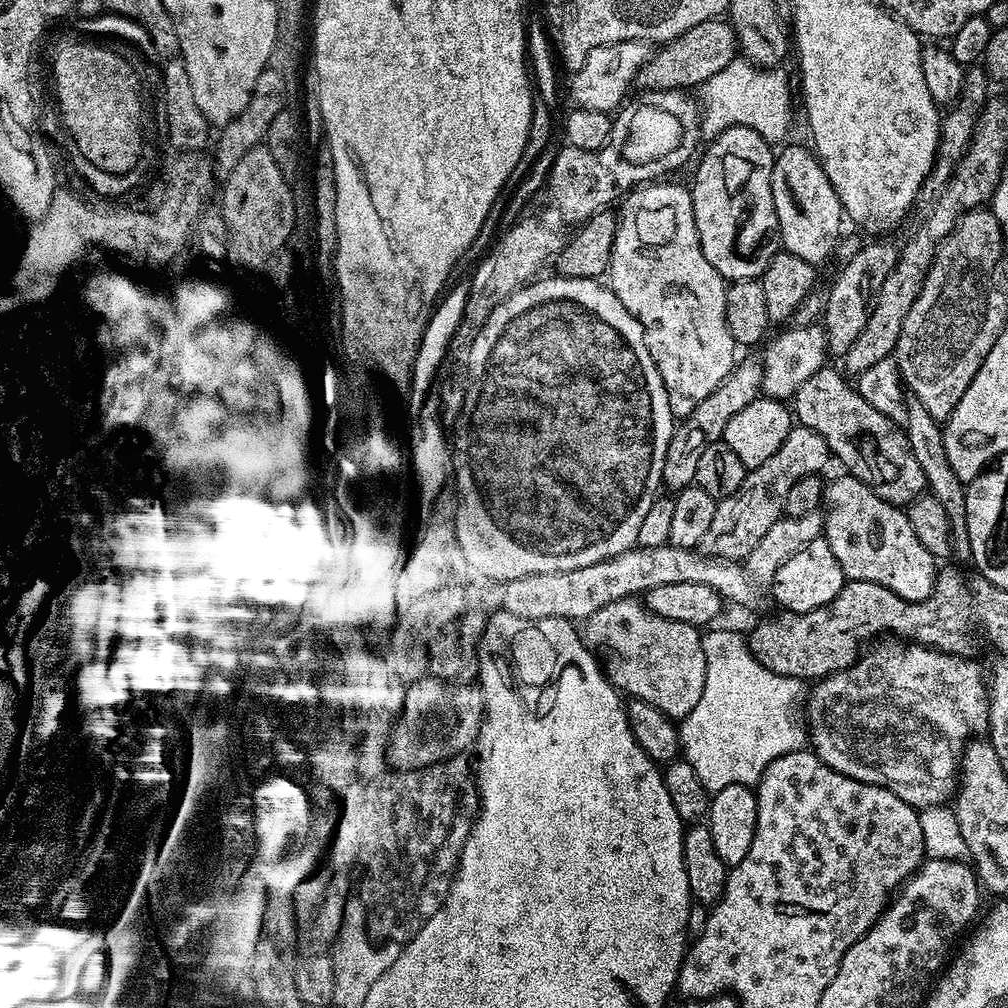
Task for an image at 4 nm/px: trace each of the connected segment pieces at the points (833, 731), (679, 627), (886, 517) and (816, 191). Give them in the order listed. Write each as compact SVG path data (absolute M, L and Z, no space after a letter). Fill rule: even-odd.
M888 638L869 647L860 659L846 670L836 672L833 676L826 676L811 685L806 696L806 736L810 741L811 751L815 752L822 762L826 762L826 766L855 780L890 790L898 794L898 798L902 798L902 802L906 802L911 808L923 810L947 805L953 799L958 788L960 762L966 751L966 745L975 737L972 736L975 732L987 733L989 715L990 688L986 683L985 669L983 672L974 661L967 660L964 656L951 656L948 650L937 650L931 646L905 642L899 638Z
M640 598L602 606L602 610L588 617L586 627L586 643L593 653L600 654L604 648L602 671L613 688L628 691L629 697L645 700L677 722L698 705L706 686L706 656L701 629L686 622L670 622L655 616Z
M851 474L837 480L829 479L824 486L823 539L827 540L834 558L842 566L848 580L878 582L894 590L904 600L918 602L934 590L938 560L918 542L914 526L910 526L903 507L886 502ZM828 508L828 512L827 512Z
M785 143L775 153L776 161L772 167L772 193L774 210L778 214L780 242L783 251L798 254L802 262L823 266L831 258L836 239L840 236L840 199L830 178L826 178L826 170L822 170L815 151L792 143Z

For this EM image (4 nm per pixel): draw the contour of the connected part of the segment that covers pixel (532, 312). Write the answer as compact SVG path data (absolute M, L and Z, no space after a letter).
M557 274L557 276L552 276L552 277L551 277L551 276L552 276L552 275L549 275L549 276L548 276L548 277L547 277L547 278L537 278L537 279L535 279L535 280L533 280L533 281L532 281L532 283L530 283L530 284L528 284L528 285L526 285L526 287L525 287L525 288L523 288L523 289L522 289L522 290L518 290L518 291L517 291L517 292L516 292L516 293L515 293L515 294L514 294L514 295L513 295L513 296L511 296L511 297L510 297L510 298L506 298L506 302L502 302L502 303L501 303L501 304L500 304L500 305L499 305L499 306L498 306L498 307L496 307L496 309L494 309L494 311L493 311L493 312L492 312L492 313L491 313L491 314L490 314L490 318L489 318L489 319L488 319L488 321L487 321L487 322L486 322L486 326L482 326L482 330L481 330L481 331L480 331L480 333L479 333L479 334L478 334L478 338L474 338L474 346L473 346L473 347L472 347L472 348L471 348L471 350L470 350L470 351L469 351L469 352L468 352L468 359L467 359L467 361L466 361L466 364L467 364L467 367L468 367L468 366L470 366L470 367L472 367L472 369L470 369L470 370L469 370L469 372L468 372L468 374L467 374L467 373L466 373L466 376L467 376L467 379L468 379L468 381L467 381L467 384L466 384L466 385L467 385L467 392L466 392L466 394L465 394L465 404L464 404L464 408L463 408L463 409L462 409L462 410L461 410L461 412L460 412L460 417L459 417L459 421L458 421L458 423L457 423L457 424L456 424L456 425L455 425L455 428L454 428L454 429L456 429L456 441L454 441L454 440L452 440L452 441L451 441L451 444L450 444L450 464L451 464L451 467L452 467L452 468L453 468L453 466L454 466L454 467L456 467L456 485L454 485L454 491L455 491L455 493L456 493L456 495L457 495L457 497L458 497L458 503L457 503L457 505L456 505L456 548L457 548L457 549L458 549L458 552L459 552L459 555L460 555L460 552L461 552L461 554L462 554L462 555L464 555L464 560L465 560L465 562L466 562L466 563L468 563L468 564L469 564L469 566L470 566L470 567L472 567L472 568L473 568L473 570L474 570L474 571L476 571L476 572L477 572L477 574L478 574L478 575L480 575L480 576L485 576L485 578L486 578L486 579L485 579L485 581L488 581L488 582L495 582L495 581L498 581L498 580L513 580L513 579L514 579L514 578L522 578L522 577L523 577L523 576L529 576L529 575L530 575L530 574L546 574L546 573L547 573L547 572L561 572L561 571L562 571L562 570L578 570L578 569L579 569L579 568L581 568L581 567L582 567L582 566L594 566L594 562L602 562L602 561L603 561L603 560L613 560L613 558L615 558L615 557L616 557L616 556L620 556L620 555L622 555L622 553L624 553L624 552L626 552L626 551L629 551L629 549L631 549L631 548L632 548L632 547L633 547L633 545L635 545L635 544L636 544L636 539L637 539L637 538L638 538L638 530L642 530L642 522L643 522L643 520L644 520L644 519L646 519L646 514L647 514L647 512L649 512L649 510L650 510L650 506L651 506L651 505L652 505L652 503L653 503L653 502L655 502L655 500L657 500L657 498L658 498L658 497L659 497L659 496L660 496L660 495L661 495L661 492L662 492L662 485L663 485L663 483L664 483L664 475L663 475L663 474L662 474L662 466L663 466L663 465L664 465L664 463L665 463L665 462L666 462L666 446L670 446L670 438L671 438L671 437L672 437L672 430L673 430L673 427L674 427L674 417L673 417L673 414L672 414L672 411L671 411L671 410L670 410L670 402L669 402L669 401L668 401L668 395L667 395L667 394L666 394L666 386L665 386L665 385L664 385L664 383L663 383L663 382L662 382L662 374L658 374L658 366L657 366L657 365L656 365L656 363L655 363L655 362L654 362L654 358L650 358L650 350L649 350L649 349L648 349L648 347L647 347L647 346L646 346L646 338L645 338L645 337L644 337L644 333L645 333L645 330L644 330L644 328L643 328L643 326L641 326L641 324L640 324L640 323L639 323L639 322L638 322L638 318L634 318L634 317L633 317L633 316L632 316L632 314L631 314L631 312L630 312L630 310L628 310L628 309L627 309L627 308L626 308L626 306L624 306L624 305L623 305L623 304L622 304L622 302L621 302L621 301L620 301L620 299L618 299L618 298L617 298L617 296L616 296L616 293L615 293L615 292L613 292L613 291L612 291L612 289L611 289L611 287L609 287L609 285L608 285L608 284L607 284L607 283L604 283L604 282L601 282L601 281L600 281L600 280L599 280L599 279L594 279L594 280L587 280L587 279L586 279L586 278L574 278L574 277L573 277L573 276L565 276L565 275L563 275L563 274Z

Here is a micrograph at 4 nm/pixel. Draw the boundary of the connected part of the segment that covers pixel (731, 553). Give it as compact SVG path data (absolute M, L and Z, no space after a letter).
M792 427L786 442L782 442L782 446L770 454L766 463L745 475L740 491L733 496L723 497L717 503L714 522L710 522L710 530L702 545L704 555L715 556L718 560L743 561L754 550L754 546L766 538L770 526L784 516L786 493L790 491L790 486L794 486L798 478L823 473L828 460L830 453L821 436L809 428Z

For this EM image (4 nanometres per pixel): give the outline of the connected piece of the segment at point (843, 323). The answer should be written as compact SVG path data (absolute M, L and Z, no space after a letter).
M876 238L873 244L864 244L848 261L844 264L844 269L836 276L836 281L832 284L832 289L826 292L826 301L824 304L824 315L822 323L824 333L828 339L828 351L833 357L843 358L854 346L854 342L870 314L874 310L874 302L882 290L882 285L890 275L890 270L894 270L896 260L900 257L901 249L891 244L891 239Z

